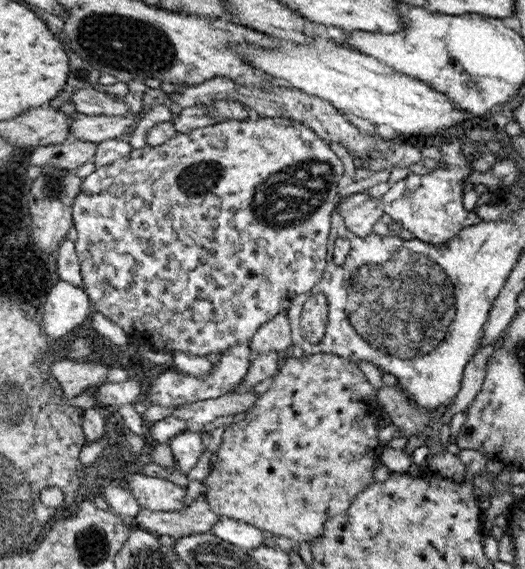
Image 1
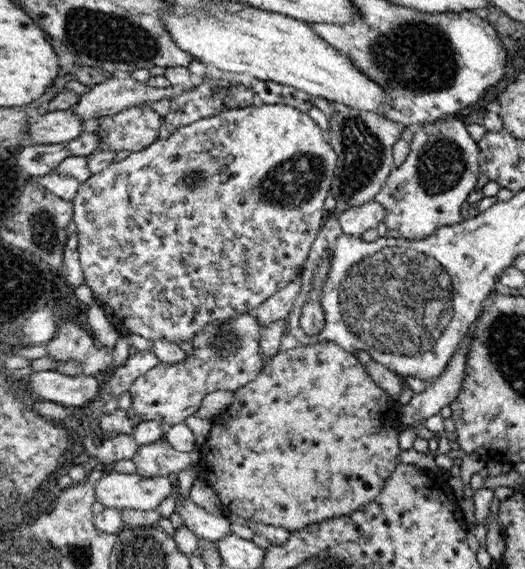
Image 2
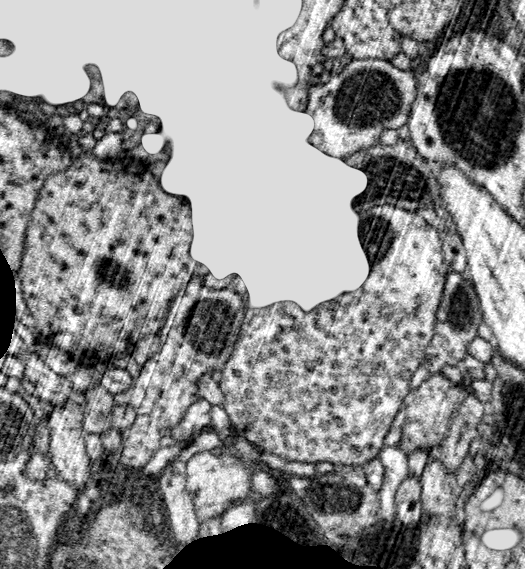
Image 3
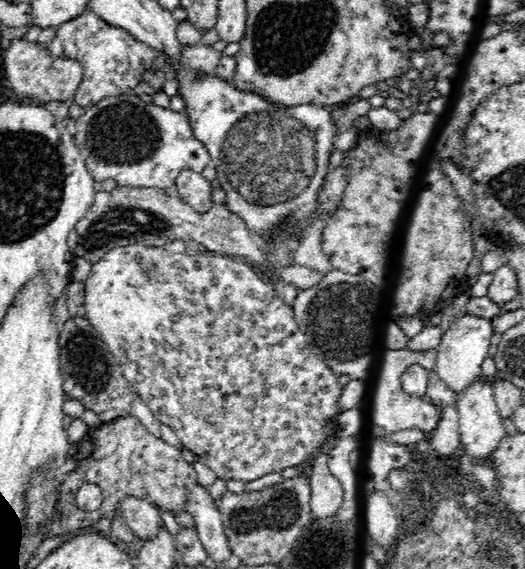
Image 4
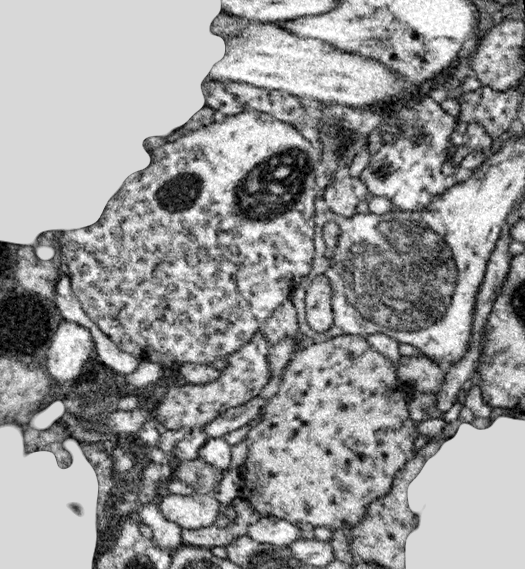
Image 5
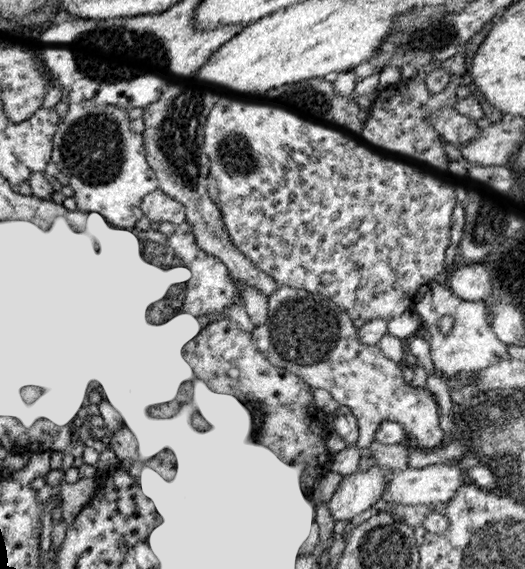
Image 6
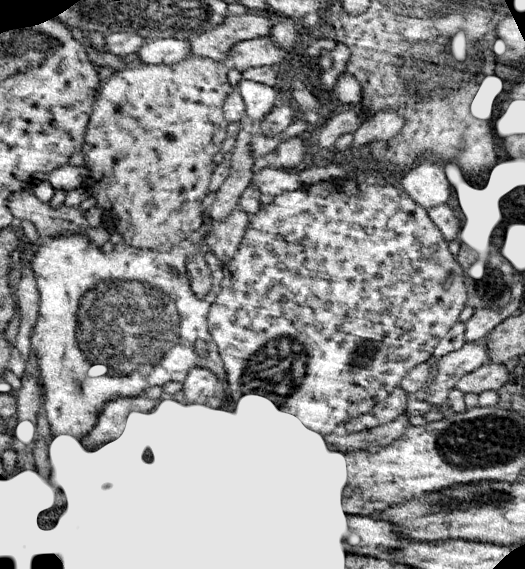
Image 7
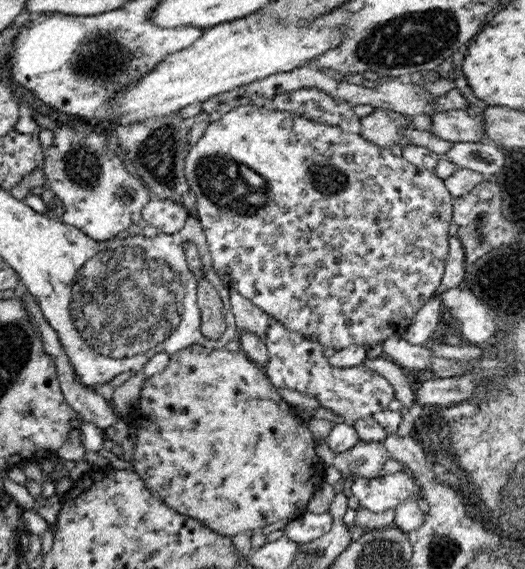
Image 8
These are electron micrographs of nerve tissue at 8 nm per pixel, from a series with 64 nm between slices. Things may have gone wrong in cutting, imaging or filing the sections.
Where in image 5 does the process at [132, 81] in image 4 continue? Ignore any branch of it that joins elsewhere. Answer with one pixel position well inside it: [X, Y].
[496, 110]

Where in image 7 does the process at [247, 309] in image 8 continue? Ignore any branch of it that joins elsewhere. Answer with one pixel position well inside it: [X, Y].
[223, 239]

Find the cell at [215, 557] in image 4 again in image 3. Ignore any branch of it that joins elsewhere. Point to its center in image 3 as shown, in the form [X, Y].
[395, 462]

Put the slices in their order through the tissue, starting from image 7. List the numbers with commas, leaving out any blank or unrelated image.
7, 1, 5, 8, 2, 3, 6, 4

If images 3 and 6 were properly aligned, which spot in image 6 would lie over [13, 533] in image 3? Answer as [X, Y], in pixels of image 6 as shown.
[491, 546]

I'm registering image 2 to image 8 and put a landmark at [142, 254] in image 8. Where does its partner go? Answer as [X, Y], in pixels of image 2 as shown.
[382, 254]

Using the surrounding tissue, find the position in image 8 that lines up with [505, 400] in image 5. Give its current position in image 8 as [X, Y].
[45, 444]

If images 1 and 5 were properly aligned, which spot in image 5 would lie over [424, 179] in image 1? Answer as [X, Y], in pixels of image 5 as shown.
[401, 150]

